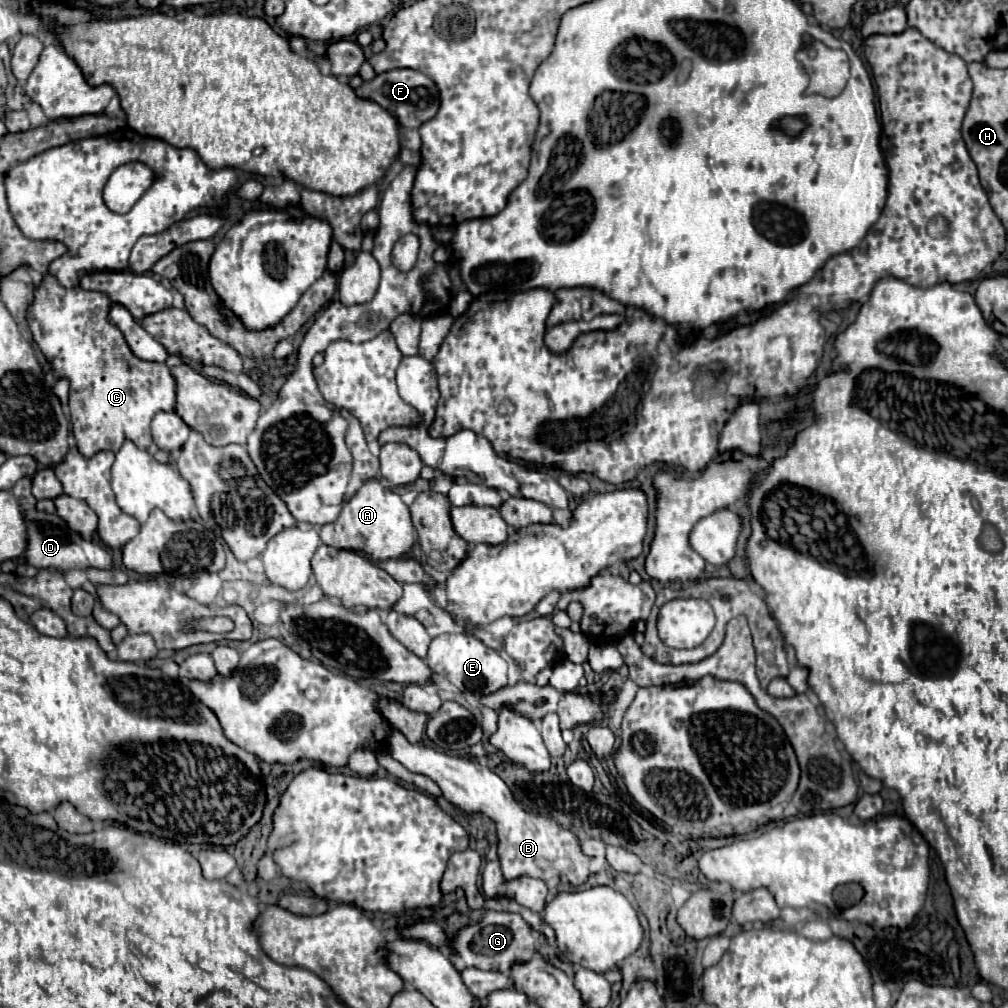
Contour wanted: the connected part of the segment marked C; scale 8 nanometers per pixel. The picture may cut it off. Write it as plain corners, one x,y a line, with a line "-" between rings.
45,276
41,288
35,292
35,302
31,304
27,316
33,340
37,342
45,358
53,364
57,378
67,378
71,384
71,424
77,448
83,456
93,456
101,450
117,452
125,440
133,440
139,448
149,448
149,444
153,442
149,428
151,418
159,410
171,412
175,408
175,380
171,380
167,364
139,360
125,344
121,332
113,328
113,324
109,324
109,306
111,300
101,292
87,292
83,288
61,288
55,276

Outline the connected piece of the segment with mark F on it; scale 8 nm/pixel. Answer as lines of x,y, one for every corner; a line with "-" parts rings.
395,68
383,74
377,74
373,80
363,82
357,88
357,94
361,98
369,98
377,102
379,106
383,106
387,112
391,112
399,120
403,128
419,128
423,122
431,120
439,110
439,90
435,82
429,76
409,68

